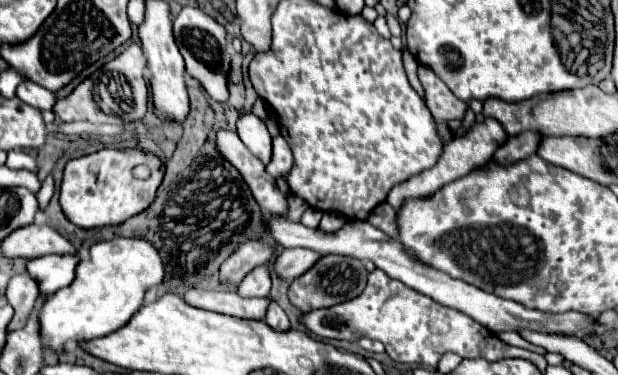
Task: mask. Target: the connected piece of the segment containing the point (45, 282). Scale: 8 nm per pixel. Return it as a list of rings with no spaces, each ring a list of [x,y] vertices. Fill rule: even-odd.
[[[44,255],[26,261],[28,275],[36,279],[40,295],[52,295],[62,287],[68,287],[74,279],[74,267],[78,255]]]

